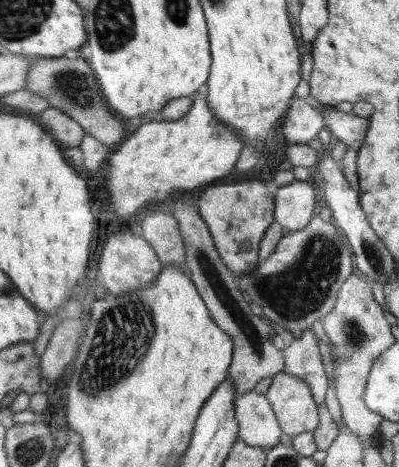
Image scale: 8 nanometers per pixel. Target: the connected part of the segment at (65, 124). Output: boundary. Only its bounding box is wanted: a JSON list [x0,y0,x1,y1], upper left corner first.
[34,107,86,148]

